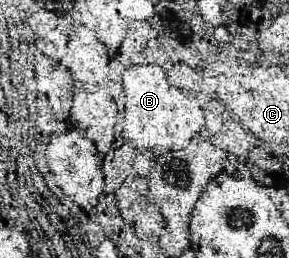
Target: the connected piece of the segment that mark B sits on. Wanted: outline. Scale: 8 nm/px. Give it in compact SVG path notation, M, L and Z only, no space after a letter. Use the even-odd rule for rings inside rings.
M134 65L122 71L122 85L126 93L122 135L128 143L140 149L150 149L154 157L166 151L184 149L202 129L204 113L196 99L174 89L166 81L166 73L158 65Z

